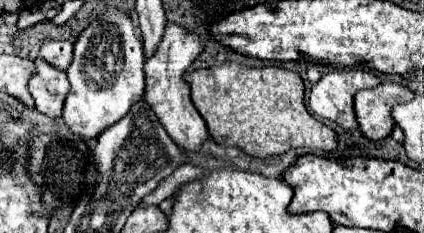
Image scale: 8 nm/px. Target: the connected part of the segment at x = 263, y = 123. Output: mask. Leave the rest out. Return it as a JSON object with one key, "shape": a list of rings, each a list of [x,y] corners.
{"shape":[[[225,62],[207,70],[185,74],[191,86],[191,98],[203,116],[211,138],[223,146],[239,146],[247,154],[269,158],[281,156],[291,148],[313,148],[333,152],[337,148],[335,132],[315,120],[305,104],[305,86],[297,72],[281,66],[251,68],[237,62]]]}

